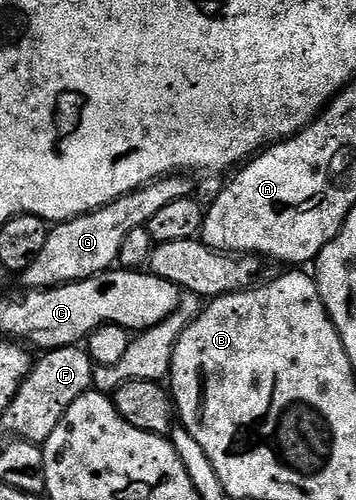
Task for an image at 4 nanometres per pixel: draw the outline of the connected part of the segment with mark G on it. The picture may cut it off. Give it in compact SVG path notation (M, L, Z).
M186 175L161 177L159 181L143 186L137 192L116 199L111 205L105 205L103 209L55 224L48 235L48 243L44 243L44 251L40 251L32 267L22 272L20 281L30 291L54 289L57 285L71 285L77 281L99 277L101 273L115 268L120 249L124 247L124 241L132 231L144 229L163 207L169 207L176 203L176 199L184 199L195 192L190 179Z

